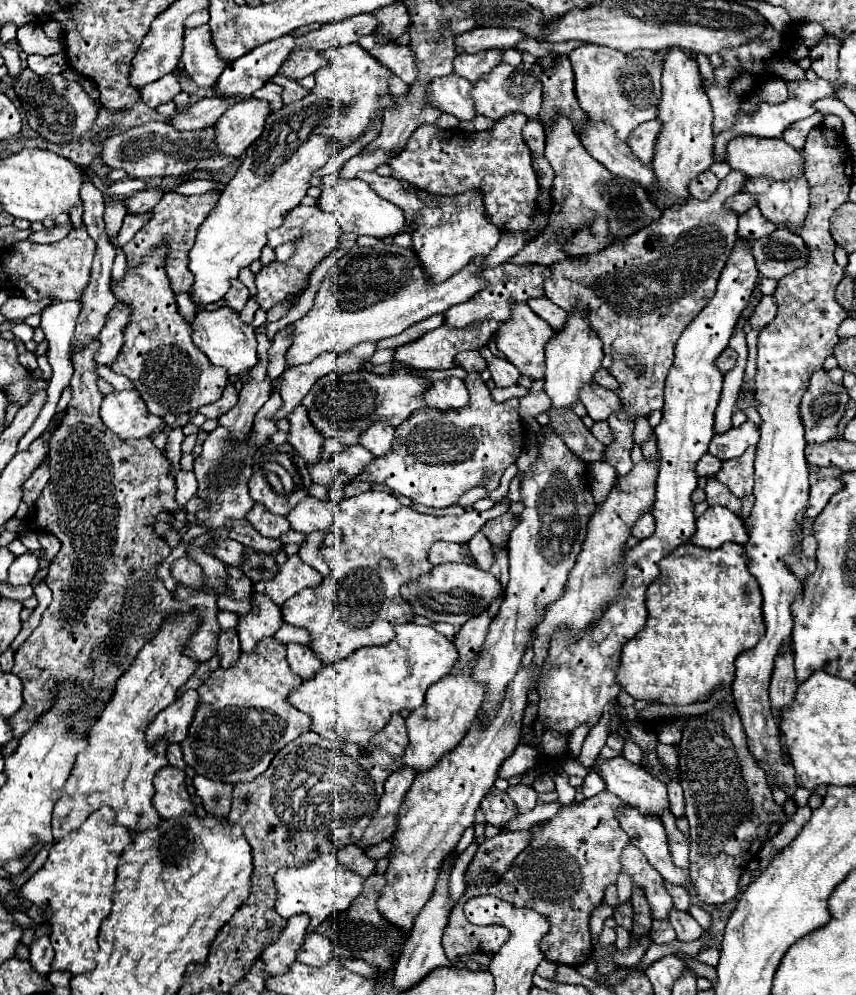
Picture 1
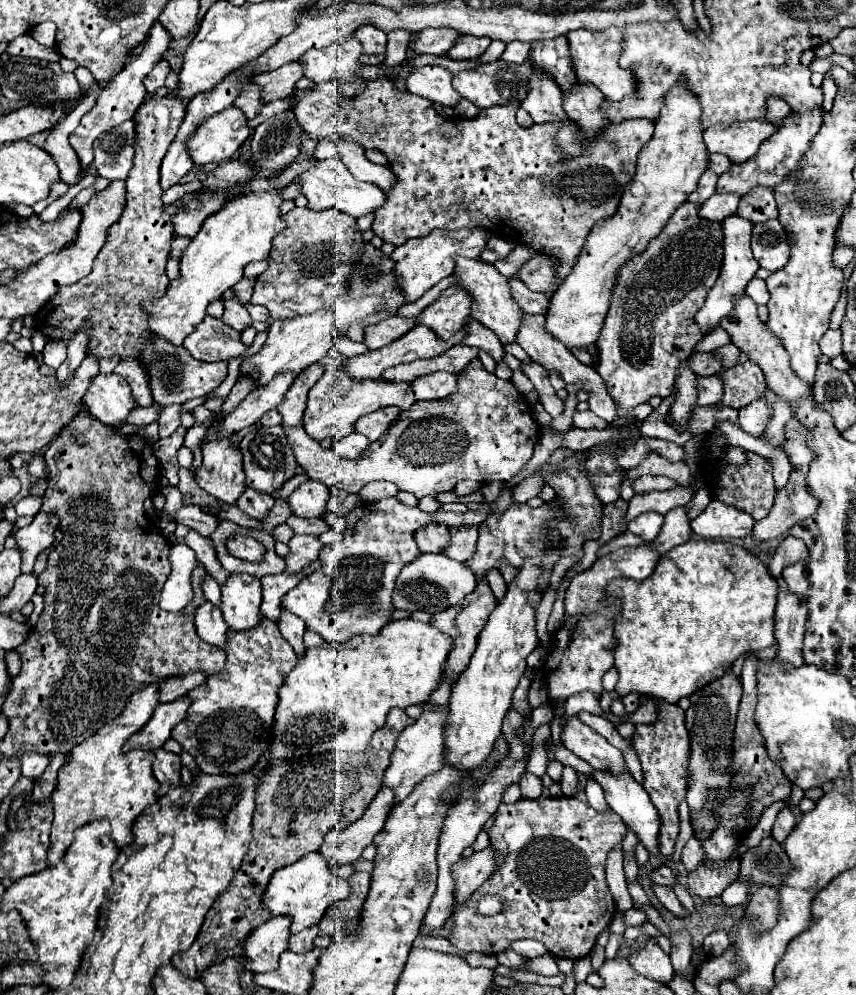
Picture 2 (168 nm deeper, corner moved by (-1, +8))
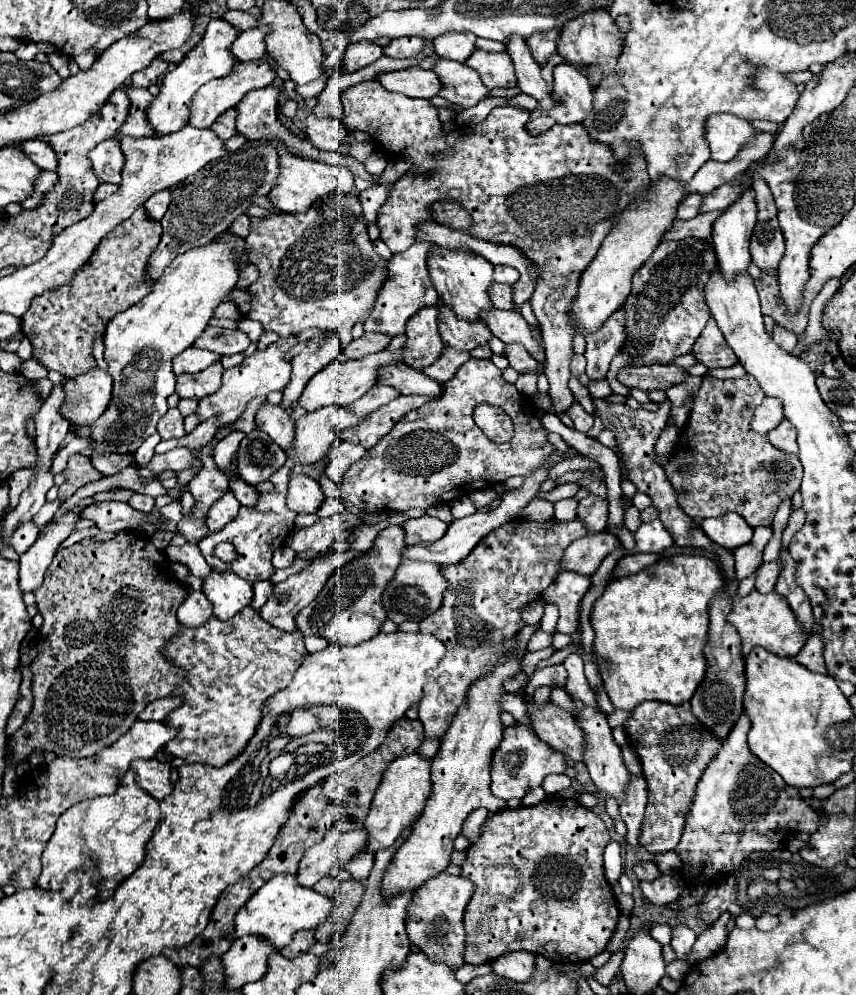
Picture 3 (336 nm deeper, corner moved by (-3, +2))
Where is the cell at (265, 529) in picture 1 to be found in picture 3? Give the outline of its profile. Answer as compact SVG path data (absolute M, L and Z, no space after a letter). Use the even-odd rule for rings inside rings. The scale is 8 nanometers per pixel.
M232 478L230 480L230 490L232 490L232 494L236 496L236 500L242 506L254 506L256 500L258 500L256 490L250 484L246 484L244 480L240 480L240 478Z

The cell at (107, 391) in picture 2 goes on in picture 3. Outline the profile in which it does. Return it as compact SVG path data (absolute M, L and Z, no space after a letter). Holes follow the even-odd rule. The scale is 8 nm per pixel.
M100 368L68 378L64 382L64 406L60 406L60 414L74 426L94 422L108 408L110 392L112 378Z

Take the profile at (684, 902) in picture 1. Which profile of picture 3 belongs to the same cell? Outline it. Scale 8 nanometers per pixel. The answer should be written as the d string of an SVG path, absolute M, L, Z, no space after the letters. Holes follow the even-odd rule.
M640 862L634 866L634 874L638 880L654 880L660 876L660 870L654 862Z

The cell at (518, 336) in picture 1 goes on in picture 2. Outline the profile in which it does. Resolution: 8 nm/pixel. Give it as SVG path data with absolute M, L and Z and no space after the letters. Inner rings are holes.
M456 258L454 274L458 276L458 282L462 286L466 286L466 290L474 298L474 314L472 314L472 318L478 320L480 324L484 324L486 328L490 328L500 338L502 344L514 344L518 328L522 326L524 312L522 312L522 308L518 308L518 302L514 302L514 298L510 296L508 278L502 276L492 264L470 260L470 258Z

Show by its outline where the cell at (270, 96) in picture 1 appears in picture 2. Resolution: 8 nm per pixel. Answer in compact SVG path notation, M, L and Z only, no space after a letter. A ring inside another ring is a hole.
M254 82L248 84L248 86L240 92L240 96L236 98L234 106L238 106L238 108L246 114L246 118L256 118L258 112L262 110L262 106L264 106L262 88L258 88L258 84L254 84Z

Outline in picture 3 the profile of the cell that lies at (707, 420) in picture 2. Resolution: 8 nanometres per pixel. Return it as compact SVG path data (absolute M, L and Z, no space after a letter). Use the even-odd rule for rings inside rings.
M783 419L782 422L768 434L770 443L789 454L798 454L797 431L796 428Z

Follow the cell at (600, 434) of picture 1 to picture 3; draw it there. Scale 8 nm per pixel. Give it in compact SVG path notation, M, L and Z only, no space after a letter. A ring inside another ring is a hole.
M574 402L574 404L570 406L568 416L570 416L570 420L574 422L576 430L578 430L578 432L584 432L584 434L586 434L586 432L592 428L592 424L594 424L594 416L588 414L588 412L584 412L584 408L582 408L578 402Z

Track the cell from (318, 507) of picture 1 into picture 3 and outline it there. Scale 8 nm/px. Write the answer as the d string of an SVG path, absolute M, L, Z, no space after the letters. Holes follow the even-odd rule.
M298 474L290 478L288 496L286 496L290 510L302 514L314 514L322 504L322 500L324 500L324 492L314 478L306 474Z

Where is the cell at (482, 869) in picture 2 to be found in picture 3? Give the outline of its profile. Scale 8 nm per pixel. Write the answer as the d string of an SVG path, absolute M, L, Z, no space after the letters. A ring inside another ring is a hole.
M442 872L440 876L428 880L412 898L412 906L408 908L408 938L428 956L430 962L444 962L452 970L458 970L464 964L464 924L462 916L468 900L472 898L474 884L460 876L450 876Z

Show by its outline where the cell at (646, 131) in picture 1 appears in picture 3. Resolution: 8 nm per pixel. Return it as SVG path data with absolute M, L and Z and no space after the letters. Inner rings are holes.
M378 80L350 86L342 94L342 104L346 110L348 130L364 130L376 144L384 146L388 152L392 150L396 158L414 162L414 168L390 188L388 198L378 212L380 240L390 248L392 254L404 252L412 246L420 220L432 220L428 212L430 204L460 202L472 214L472 236L496 244L516 246L520 248L524 258L528 258L532 278L536 278L536 290L530 298L530 304L540 324L546 348L544 374L550 382L548 396L552 400L552 412L558 416L564 414L574 402L574 396L568 388L568 378L570 360L574 356L572 338L576 334L572 334L572 326L568 326L568 306L572 306L572 298L576 298L576 282L580 280L580 270L584 270L584 266L592 262L596 250L600 248L600 242L604 240L604 234L612 230L612 222L616 222L616 216L624 212L640 192L648 188L646 184L650 178L646 172L646 160L640 156L632 156L628 160L628 166L620 166L608 146L588 140L588 132L582 124L554 124L548 132L530 136L526 129L530 112L514 106L494 108L488 118L476 126L444 132L438 120L438 110L428 100L416 100L384 90Z

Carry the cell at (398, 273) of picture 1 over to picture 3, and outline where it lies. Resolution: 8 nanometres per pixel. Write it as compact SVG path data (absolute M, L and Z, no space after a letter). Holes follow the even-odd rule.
M290 336L290 338L282 338L280 342L268 346L266 350L256 350L252 356L244 358L242 364L238 364L236 368L230 368L230 370L224 370L222 374L222 386L216 394L210 394L208 398L202 398L198 402L198 408L196 408L196 416L198 416L198 422L204 422L208 418L218 418L220 426L228 426L232 422L236 422L236 418L244 412L248 400L256 398L256 396L268 396L268 392L274 392L274 390L284 390L290 382L290 362L284 360L284 354L296 344L296 336Z

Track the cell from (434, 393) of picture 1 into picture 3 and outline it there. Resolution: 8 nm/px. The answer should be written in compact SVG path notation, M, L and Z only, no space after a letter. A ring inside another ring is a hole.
M392 362L392 366L384 366L384 370L380 370L378 384L394 386L400 394L420 394L428 398L438 398L442 394L442 386L438 382L402 362Z

